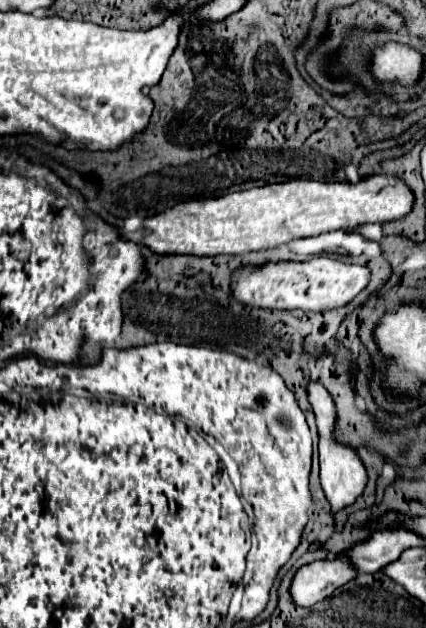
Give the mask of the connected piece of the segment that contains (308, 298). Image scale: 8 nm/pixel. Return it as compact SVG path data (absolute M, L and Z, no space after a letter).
M313 257L307 263L263 265L259 269L245 267L233 275L233 295L243 305L267 309L307 309L325 311L347 305L369 283L369 269L361 265L345 265L337 259Z

